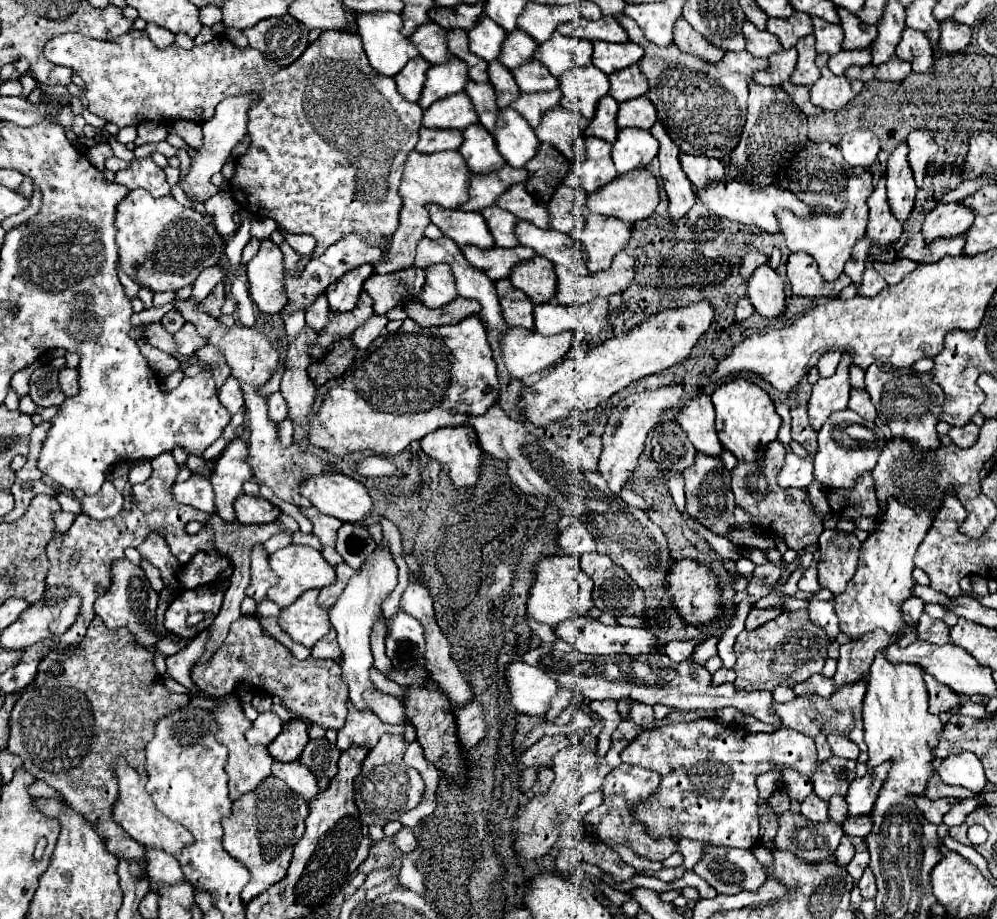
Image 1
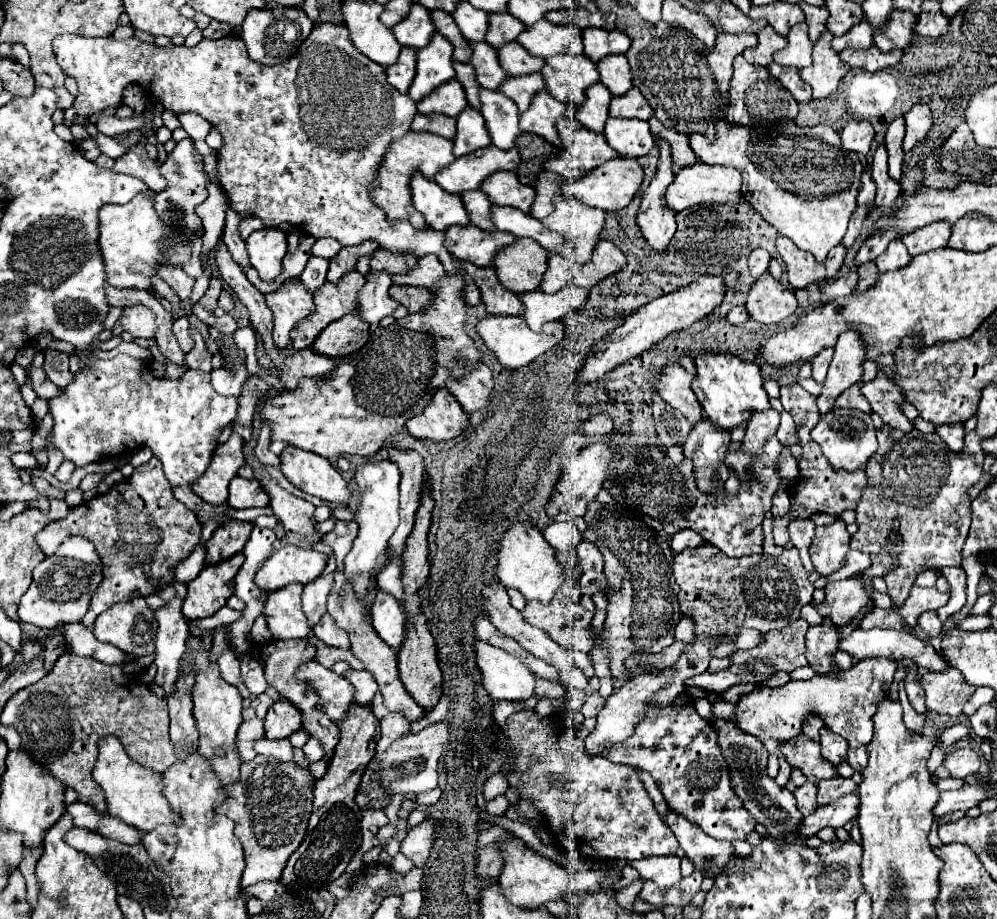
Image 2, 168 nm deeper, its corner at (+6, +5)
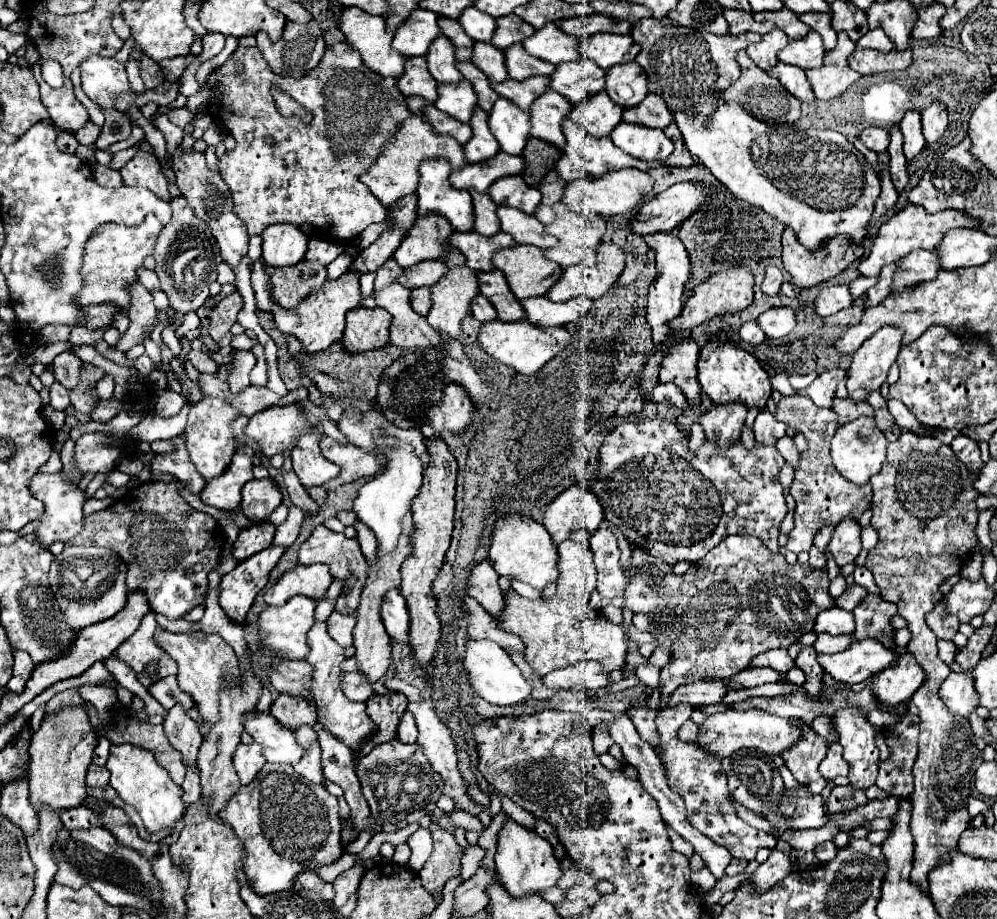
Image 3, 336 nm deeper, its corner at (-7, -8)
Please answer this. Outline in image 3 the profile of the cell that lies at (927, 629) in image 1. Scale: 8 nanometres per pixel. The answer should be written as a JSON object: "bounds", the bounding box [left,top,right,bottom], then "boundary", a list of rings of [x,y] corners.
{"bounds":[925,601,959,641],"boundary":[[[939,601],[939,603],[935,605],[935,609],[925,615],[925,621],[927,621],[929,629],[931,629],[939,639],[947,639],[947,641],[951,641],[953,635],[955,635],[957,629],[959,629],[959,619],[957,619],[957,615],[947,613],[943,601]]]}

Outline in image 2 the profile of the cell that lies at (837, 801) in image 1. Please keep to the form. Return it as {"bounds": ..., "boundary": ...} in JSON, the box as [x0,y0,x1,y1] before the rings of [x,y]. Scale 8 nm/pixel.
{"bounds":[818,778,856,804],"boundary":[[[832,778],[832,780],[824,780],[818,784],[818,804],[832,804],[836,802],[836,798],[840,798],[840,794],[844,792],[852,792],[856,790],[856,782],[852,778]]]}

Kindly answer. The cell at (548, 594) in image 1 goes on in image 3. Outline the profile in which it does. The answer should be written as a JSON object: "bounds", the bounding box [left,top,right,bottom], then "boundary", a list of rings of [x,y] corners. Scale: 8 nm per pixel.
{"bounds":[489,513,559,589],"boundary":[[[509,513],[507,517],[499,517],[495,521],[495,527],[491,531],[491,545],[489,545],[489,559],[495,563],[495,571],[499,575],[513,575],[517,581],[529,583],[535,589],[545,589],[547,583],[555,581],[559,571],[557,571],[557,547],[553,545],[547,529],[517,513]]]}

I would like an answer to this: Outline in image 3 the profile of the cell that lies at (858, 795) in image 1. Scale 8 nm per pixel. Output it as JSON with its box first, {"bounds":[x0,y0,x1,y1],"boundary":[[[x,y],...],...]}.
{"bounds":[749,849,797,895],"boundary":[[[773,849],[771,855],[769,855],[769,859],[765,863],[761,863],[757,867],[757,871],[749,877],[749,881],[755,887],[755,893],[761,895],[761,893],[769,891],[773,885],[777,885],[779,881],[783,881],[789,875],[791,861],[795,861],[795,859],[797,859],[795,851],[783,853],[783,851]]]}

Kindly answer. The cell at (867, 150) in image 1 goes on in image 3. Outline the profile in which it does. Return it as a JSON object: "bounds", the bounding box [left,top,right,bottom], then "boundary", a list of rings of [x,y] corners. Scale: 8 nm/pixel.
{"bounds":[861,127,889,153],"boundary":[[[867,127],[861,131],[861,141],[875,153],[883,153],[889,147],[889,133],[881,127]]]}

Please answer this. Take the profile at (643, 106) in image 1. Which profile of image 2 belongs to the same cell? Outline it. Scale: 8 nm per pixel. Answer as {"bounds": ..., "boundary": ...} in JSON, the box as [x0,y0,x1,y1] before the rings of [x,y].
{"bounds":[610,88,654,120],"boundary":[[[630,88],[626,94],[612,98],[612,102],[610,102],[610,116],[614,116],[614,118],[650,120],[654,116],[654,110],[648,106],[648,102],[640,94],[640,90]]]}

